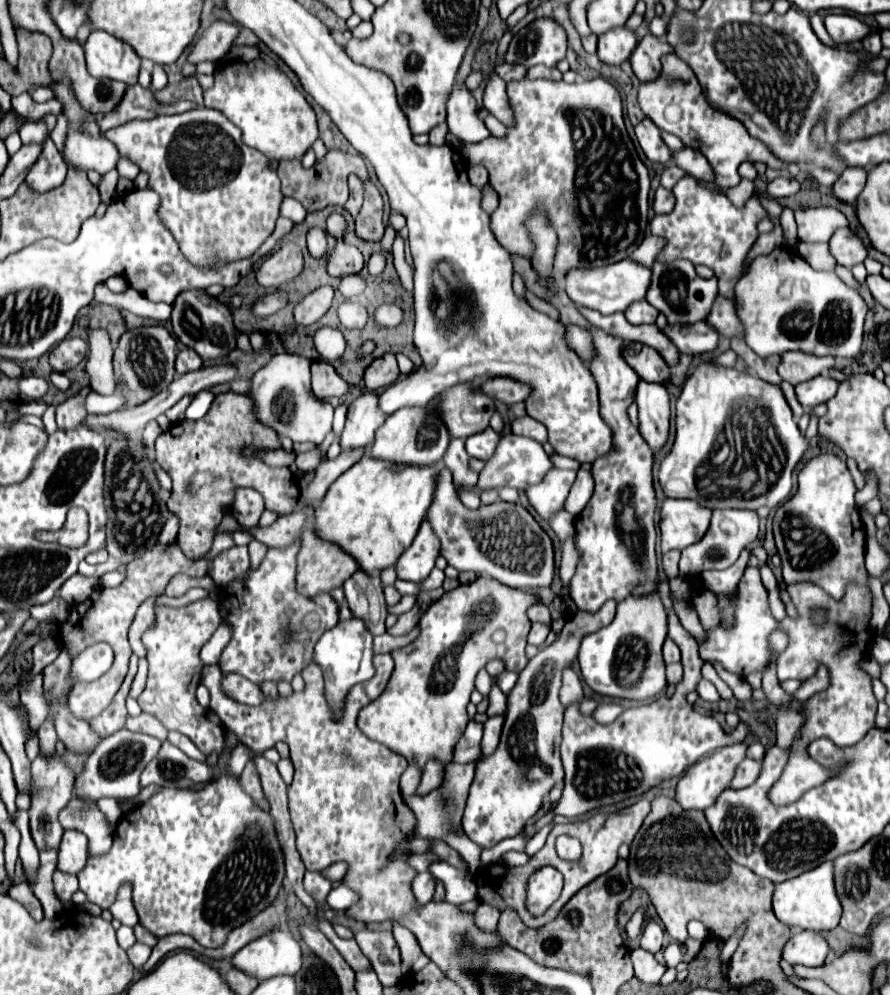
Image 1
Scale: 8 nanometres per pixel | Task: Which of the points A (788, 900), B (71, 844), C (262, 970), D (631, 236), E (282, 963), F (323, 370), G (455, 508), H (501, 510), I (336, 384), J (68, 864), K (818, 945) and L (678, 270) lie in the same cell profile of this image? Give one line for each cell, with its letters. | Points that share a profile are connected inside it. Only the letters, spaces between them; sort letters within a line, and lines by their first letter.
A
B J
C E
D
F I
G H
K
L

